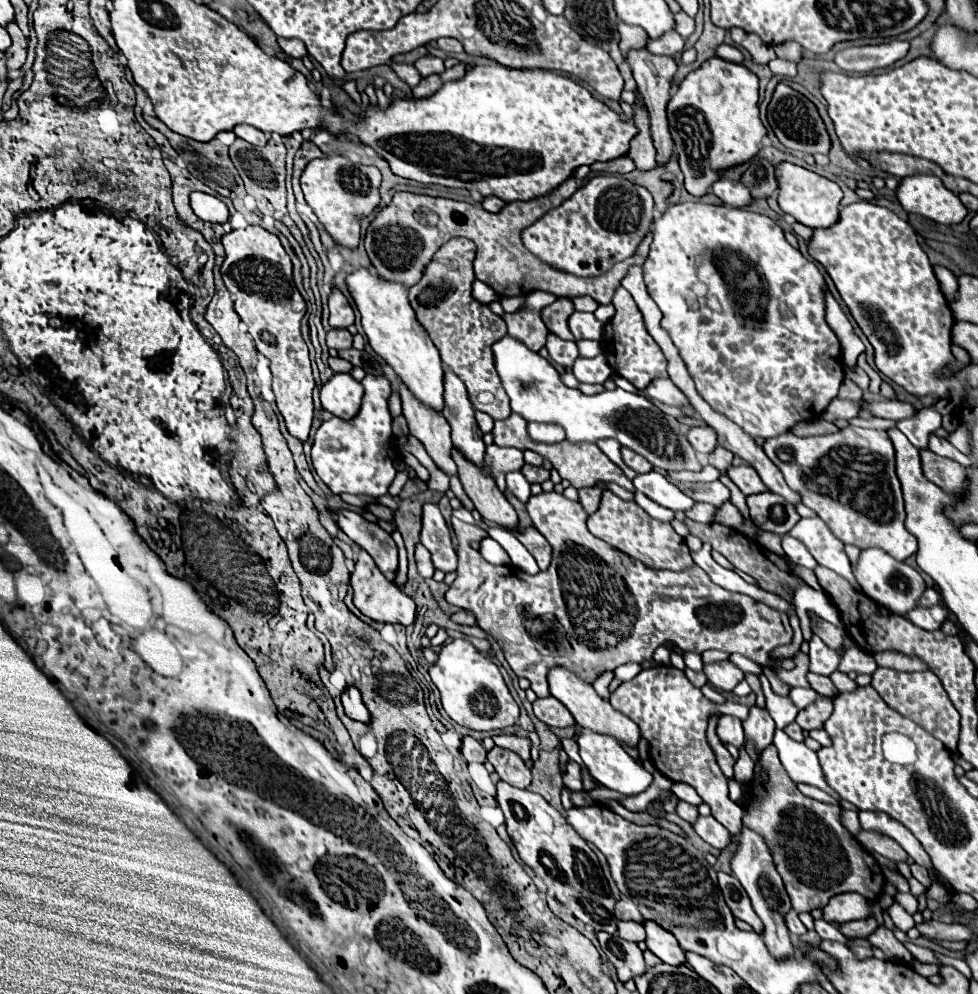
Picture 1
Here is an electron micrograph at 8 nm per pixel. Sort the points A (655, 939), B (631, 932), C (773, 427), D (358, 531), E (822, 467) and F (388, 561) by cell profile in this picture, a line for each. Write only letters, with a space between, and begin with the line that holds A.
A
B
C
D F
E

